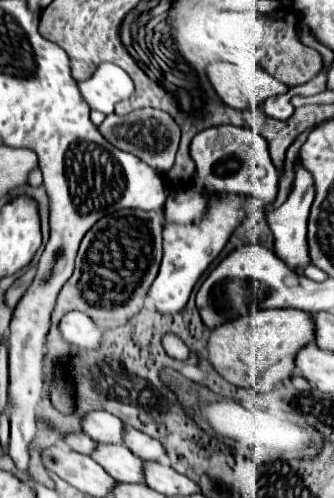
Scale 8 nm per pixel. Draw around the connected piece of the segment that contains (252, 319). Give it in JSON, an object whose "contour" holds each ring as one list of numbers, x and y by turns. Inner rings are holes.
{"contour":[[295,308,257,310,211,330,207,350,213,368,231,384,271,392,295,374,295,354,315,340,315,316]]}

